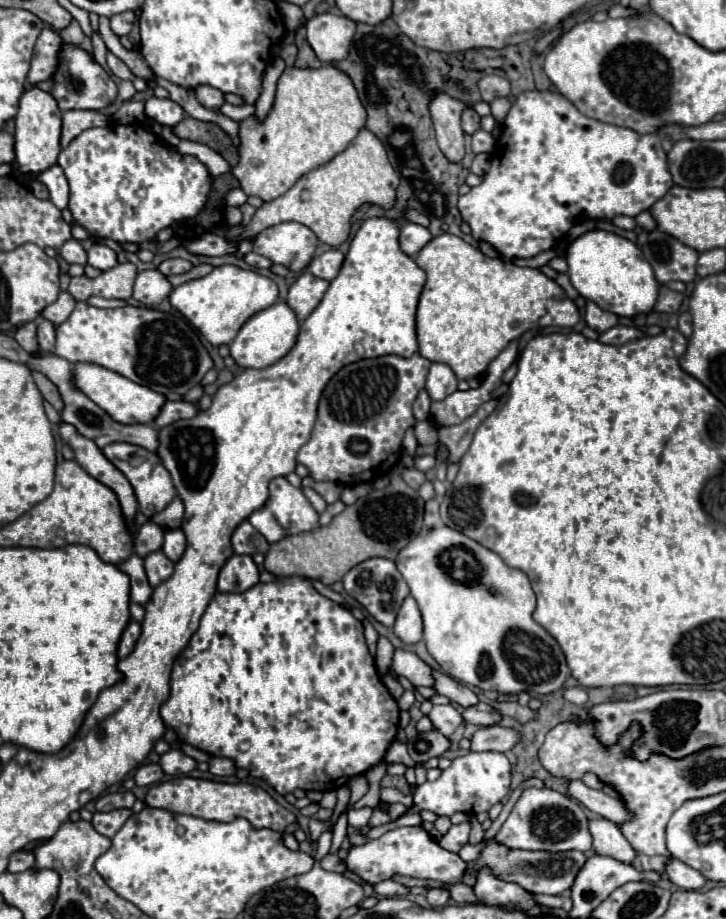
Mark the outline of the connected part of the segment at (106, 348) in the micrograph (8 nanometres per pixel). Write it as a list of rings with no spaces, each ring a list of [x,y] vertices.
[[[78,302],[66,322],[56,326],[56,354],[68,362],[92,362],[154,392],[186,394],[212,368],[198,330],[184,318],[146,306],[94,308]]]

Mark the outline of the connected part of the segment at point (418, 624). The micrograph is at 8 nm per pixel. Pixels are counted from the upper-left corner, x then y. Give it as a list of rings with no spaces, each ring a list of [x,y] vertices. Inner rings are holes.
[[[408,596],[398,612],[398,618],[394,622],[394,634],[404,644],[416,644],[422,640],[422,618],[420,610],[416,606],[416,600]]]

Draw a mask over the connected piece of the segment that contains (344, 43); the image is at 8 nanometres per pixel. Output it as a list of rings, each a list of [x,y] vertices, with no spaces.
[[[324,12],[306,20],[306,38],[316,56],[324,64],[330,64],[346,56],[346,48],[350,46],[350,36],[354,36],[354,28],[356,24],[350,18]]]

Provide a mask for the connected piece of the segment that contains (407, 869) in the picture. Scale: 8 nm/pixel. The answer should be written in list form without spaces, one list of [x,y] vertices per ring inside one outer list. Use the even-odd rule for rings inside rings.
[[[422,826],[394,828],[394,830],[388,830],[386,834],[382,834],[378,840],[370,840],[362,846],[352,846],[348,852],[348,858],[346,858],[346,866],[350,872],[360,876],[368,884],[378,884],[396,874],[456,884],[462,880],[462,874],[466,870],[466,862],[462,862],[458,854],[446,852],[436,840],[430,838],[430,834]]]

